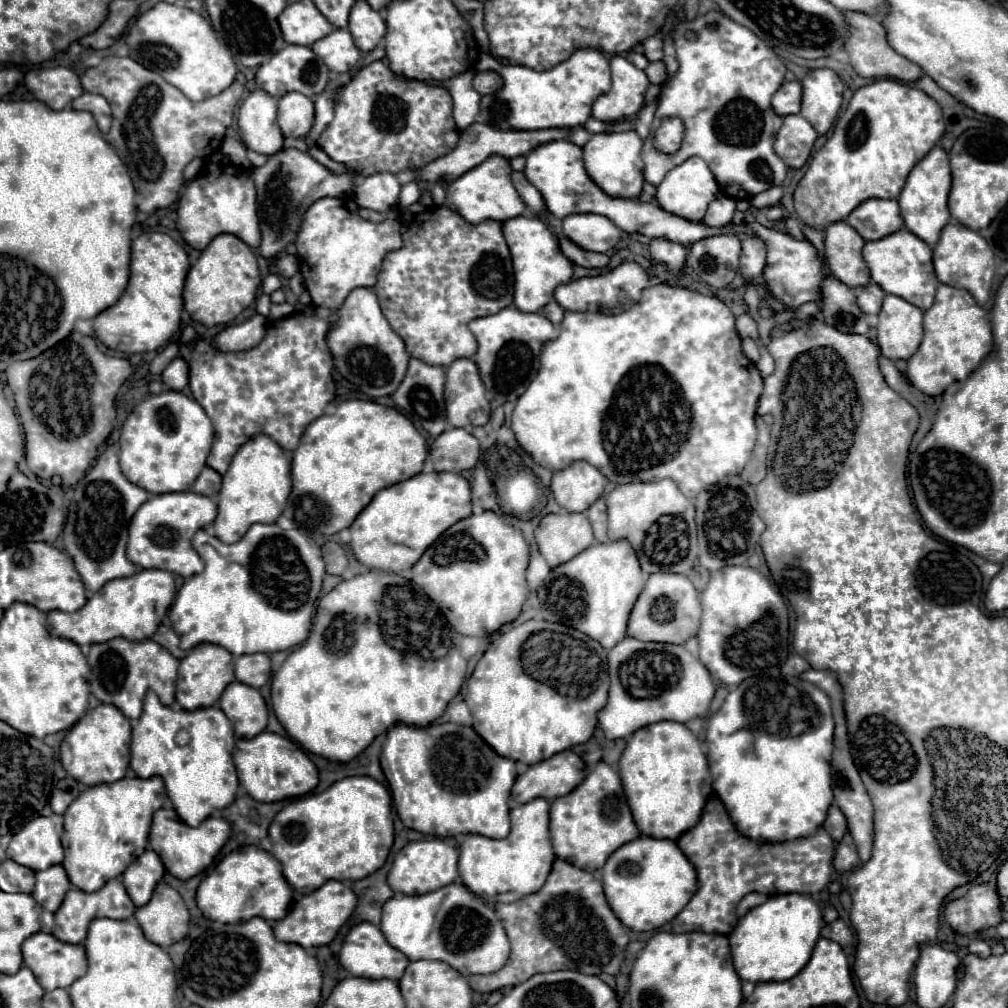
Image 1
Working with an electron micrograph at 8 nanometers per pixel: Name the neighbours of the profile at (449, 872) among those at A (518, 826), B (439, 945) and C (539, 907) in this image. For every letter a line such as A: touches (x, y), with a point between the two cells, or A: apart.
A: touches (457, 862)
B: touches (441, 887)
C: apart

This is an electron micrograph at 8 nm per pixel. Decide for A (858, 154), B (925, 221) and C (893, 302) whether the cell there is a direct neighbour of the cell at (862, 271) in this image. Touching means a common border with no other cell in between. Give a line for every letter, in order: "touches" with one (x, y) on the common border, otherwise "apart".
A: touches (834, 221)
B: apart
C: apart

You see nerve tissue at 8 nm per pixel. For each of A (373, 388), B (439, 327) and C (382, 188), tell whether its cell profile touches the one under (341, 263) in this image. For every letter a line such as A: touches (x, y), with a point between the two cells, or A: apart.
A: touches (348, 294)
B: touches (384, 258)
C: touches (354, 200)

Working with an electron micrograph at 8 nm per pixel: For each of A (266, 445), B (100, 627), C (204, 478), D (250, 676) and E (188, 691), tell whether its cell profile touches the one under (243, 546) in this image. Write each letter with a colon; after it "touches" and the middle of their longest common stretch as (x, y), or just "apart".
A: touches (240, 538)
B: touches (171, 604)
C: apart
D: touches (253, 653)
E: touches (214, 643)

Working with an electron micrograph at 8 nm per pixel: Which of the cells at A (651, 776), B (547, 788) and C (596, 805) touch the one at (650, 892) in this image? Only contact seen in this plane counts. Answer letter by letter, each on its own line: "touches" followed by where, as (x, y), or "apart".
A: touches (658, 838)
B: apart
C: touches (619, 847)

